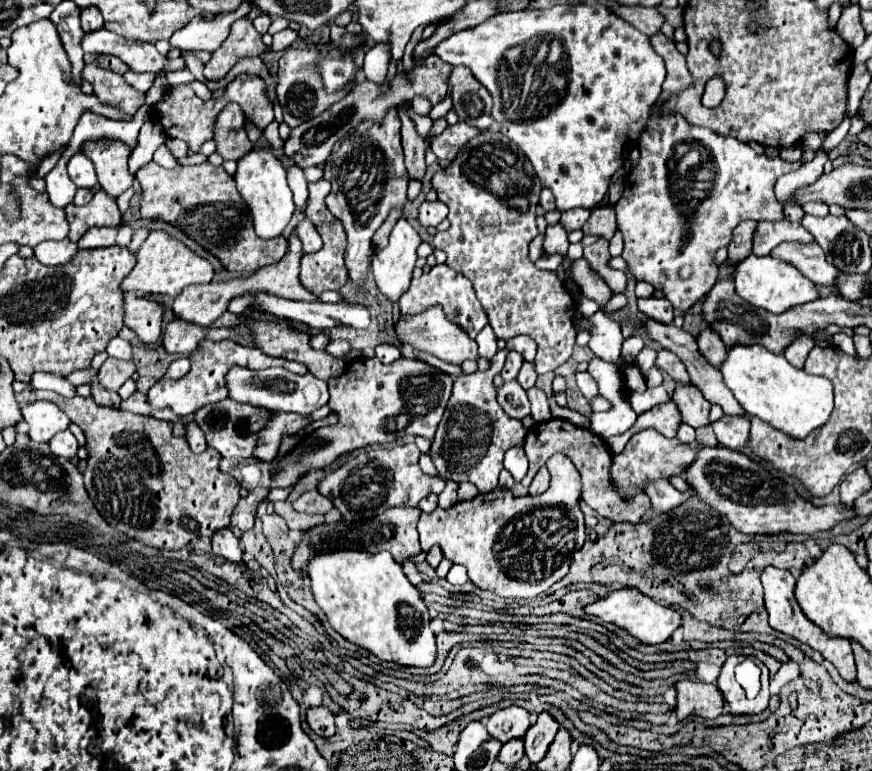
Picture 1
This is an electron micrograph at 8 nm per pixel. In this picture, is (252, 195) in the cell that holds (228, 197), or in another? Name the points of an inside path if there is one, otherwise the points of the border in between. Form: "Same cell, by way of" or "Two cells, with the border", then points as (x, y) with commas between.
Two cells, with the border (234, 177), (236, 189), (239, 191), (244, 205), (247, 205), (248, 213), (251, 213), (252, 225), (255, 229), (255, 234), (258, 235)

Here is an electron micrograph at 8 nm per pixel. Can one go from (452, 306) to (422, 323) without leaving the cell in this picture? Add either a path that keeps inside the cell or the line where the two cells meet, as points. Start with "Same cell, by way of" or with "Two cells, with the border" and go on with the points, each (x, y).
Two cells, with the border (400, 317), (406, 320), (423, 313), (425, 310), (431, 309), (433, 306), (440, 305), (440, 309), (443, 309), (444, 317), (465, 331)

